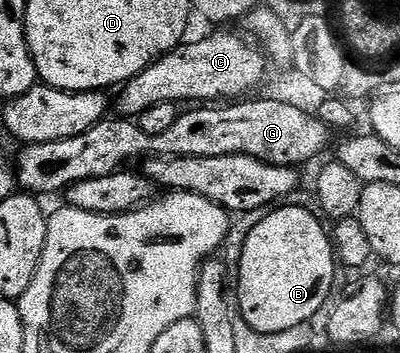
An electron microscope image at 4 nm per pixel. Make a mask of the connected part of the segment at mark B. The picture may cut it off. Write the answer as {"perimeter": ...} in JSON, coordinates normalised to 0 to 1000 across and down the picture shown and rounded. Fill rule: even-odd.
{"perimeter":[[[698,584],[670,598],[653,618],[653,629],[633,640],[615,686],[603,694],[600,714],[608,717],[598,725],[598,759],[593,748],[598,881],[605,915],[653,946],[693,946],[753,924],[830,847],[828,824],[838,816],[843,728],[830,671],[820,649],[818,657],[808,649],[810,626],[795,609],[788,615],[768,589],[708,586],[718,584]]]}

